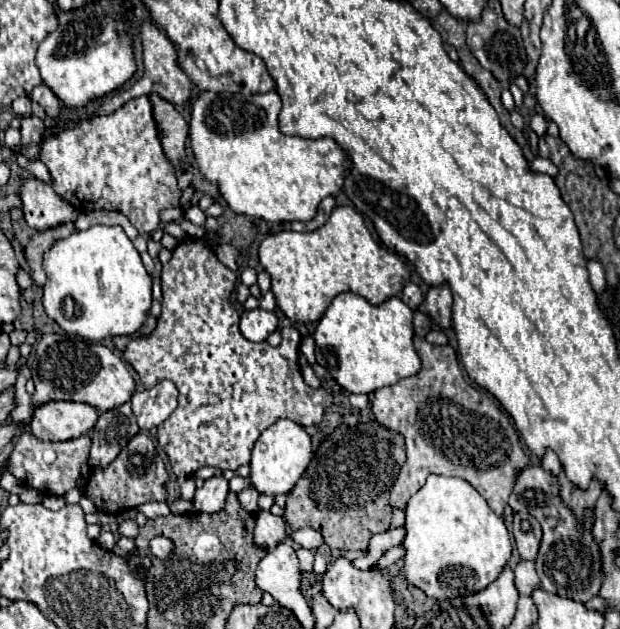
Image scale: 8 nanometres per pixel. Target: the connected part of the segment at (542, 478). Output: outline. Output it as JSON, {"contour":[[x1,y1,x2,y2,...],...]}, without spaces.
{"contour":[[529,466,521,470,511,492,509,506,515,512,527,512,535,516,543,528,543,538,535,560,543,590,547,590,549,594,559,594,561,598,571,598,575,602,587,602,589,598,599,594,603,584,603,560,599,544,593,538,593,510,587,510,587,518,591,518,591,530,579,530,575,514,571,514,571,510,567,510,567,506,563,506,563,500,559,498,557,476,545,472,541,466]]}

